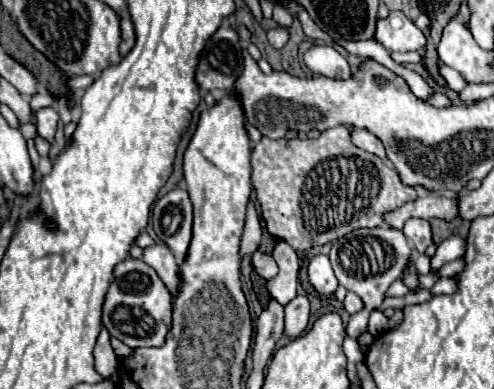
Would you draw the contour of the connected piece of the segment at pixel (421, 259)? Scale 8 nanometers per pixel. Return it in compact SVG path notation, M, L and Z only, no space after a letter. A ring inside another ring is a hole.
M432 243L424 253L417 254L414 260L414 266L417 272L421 275L428 274L431 270L430 268L430 260L432 256L435 254L437 249L437 244Z

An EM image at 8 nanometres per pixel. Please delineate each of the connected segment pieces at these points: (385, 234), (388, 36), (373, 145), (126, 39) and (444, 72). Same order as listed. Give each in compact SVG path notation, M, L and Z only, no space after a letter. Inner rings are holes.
M360 228L332 242L330 262L338 282L346 290L358 294L368 310L376 310L382 306L390 284L396 278L402 278L402 274L408 270L408 264L412 264L412 248L398 228Z
M394 10L388 14L388 18L378 20L374 40L382 44L386 50L394 52L422 50L426 44L424 34L400 10Z
M354 128L354 130L352 130L352 142L354 142L358 148L368 150L368 152L376 154L378 158L382 158L384 162L388 162L388 156L386 156L386 152L384 152L384 144L380 144L380 140L376 140L376 136L372 136L372 132Z
M128 14L120 16L120 38L122 38L122 40L120 40L120 54L126 56L126 54L132 50L134 42L136 42L134 26L132 26L132 20L130 20Z
M438 68L438 70L440 70L440 76L446 80L446 84L448 84L452 90L460 92L460 90L466 86L466 80L464 80L456 70L452 70L452 68Z

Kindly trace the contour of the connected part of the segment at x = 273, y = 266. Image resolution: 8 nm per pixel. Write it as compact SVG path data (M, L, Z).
M256 252L256 254L252 256L252 262L254 262L254 270L256 270L262 278L266 278L266 280L270 280L270 278L274 278L274 276L278 274L278 264L274 262L274 258L272 258L270 254Z

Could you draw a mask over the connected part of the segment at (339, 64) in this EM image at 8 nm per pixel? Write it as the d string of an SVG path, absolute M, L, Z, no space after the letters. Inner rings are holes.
M328 44L310 46L304 54L304 62L312 74L320 74L328 78L348 78L350 76L350 66L346 58Z

